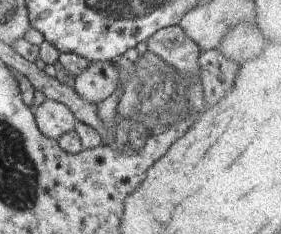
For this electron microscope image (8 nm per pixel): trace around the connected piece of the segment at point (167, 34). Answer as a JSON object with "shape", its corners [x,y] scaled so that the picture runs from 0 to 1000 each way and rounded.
{"shape":[[[630,107],[569,120],[520,171],[527,218],[648,321],[708,333],[712,205]]]}

